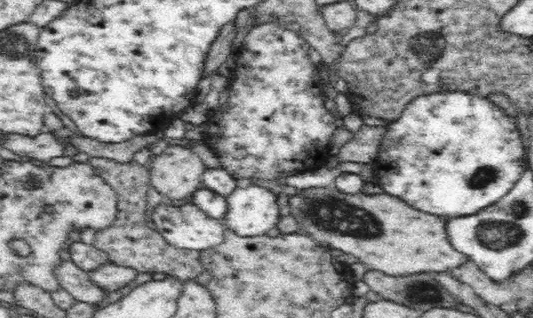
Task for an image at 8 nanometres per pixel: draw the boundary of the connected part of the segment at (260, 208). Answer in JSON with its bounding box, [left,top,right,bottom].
[225,183,281,236]

